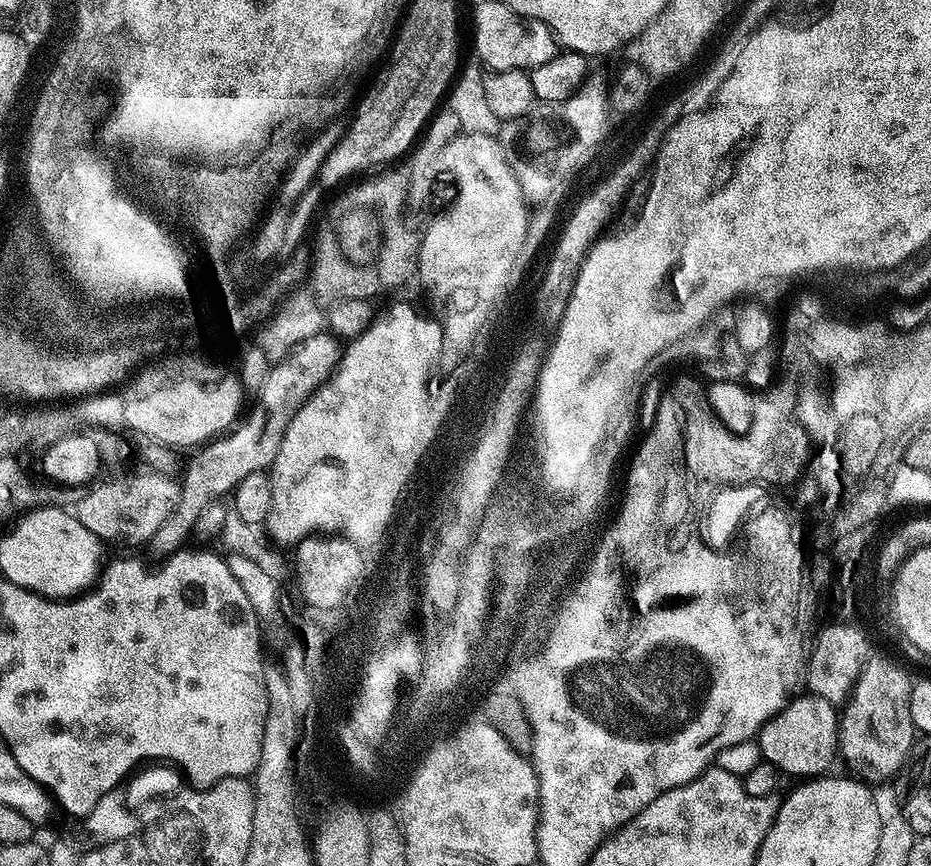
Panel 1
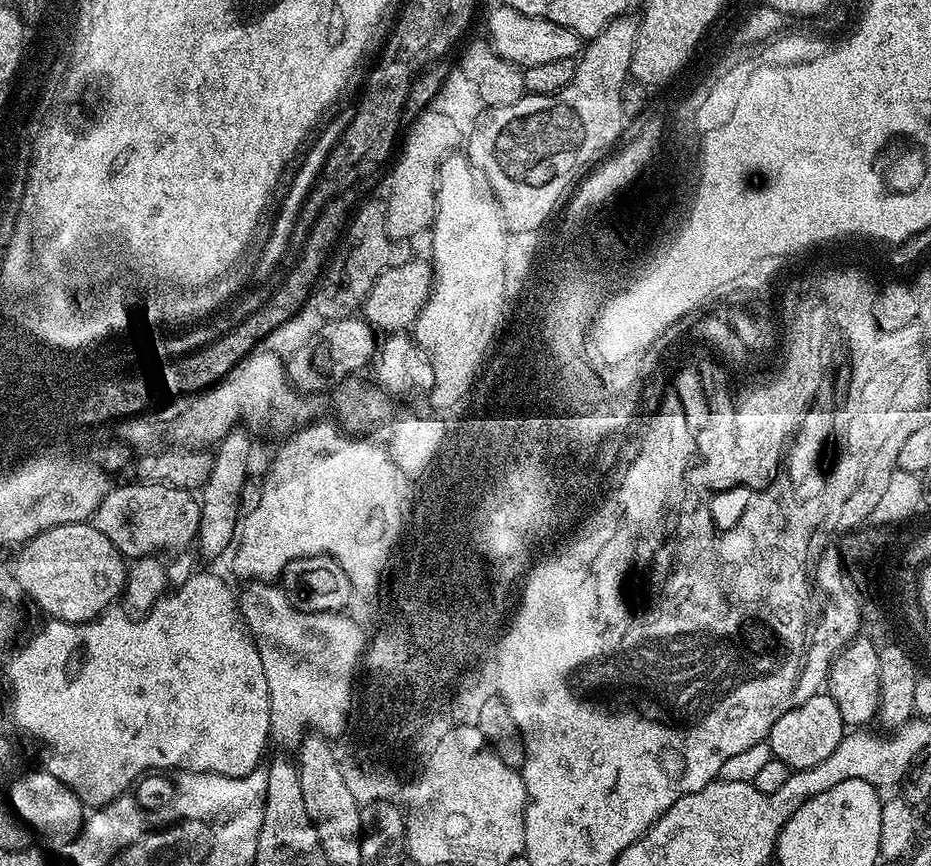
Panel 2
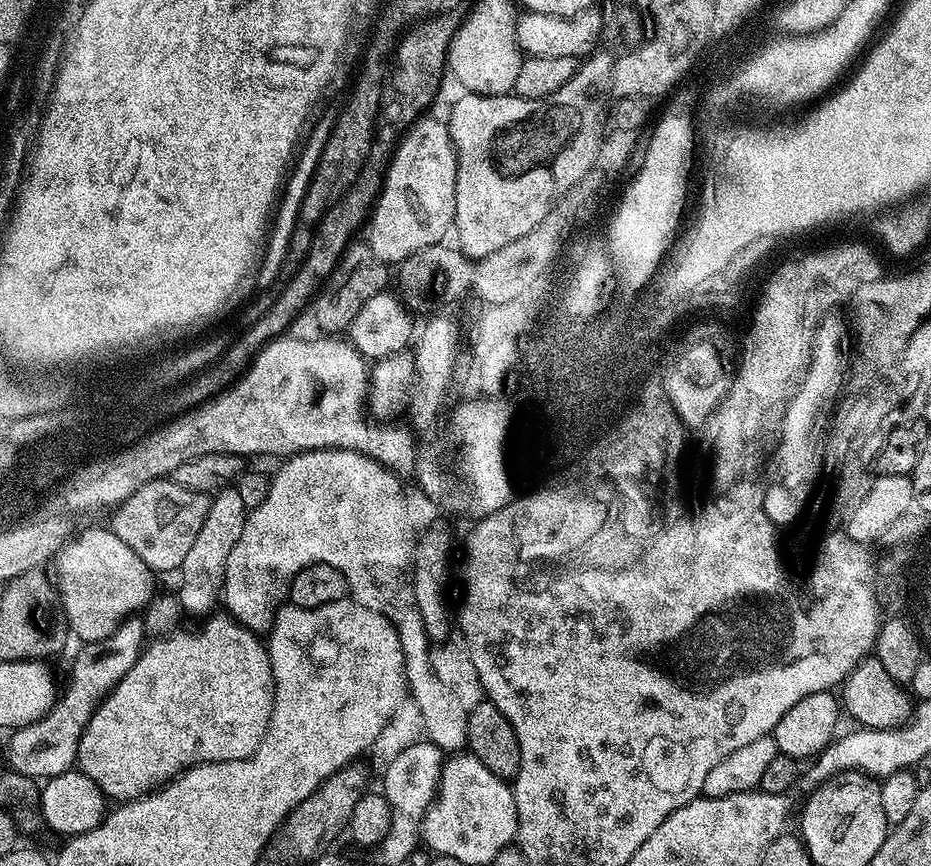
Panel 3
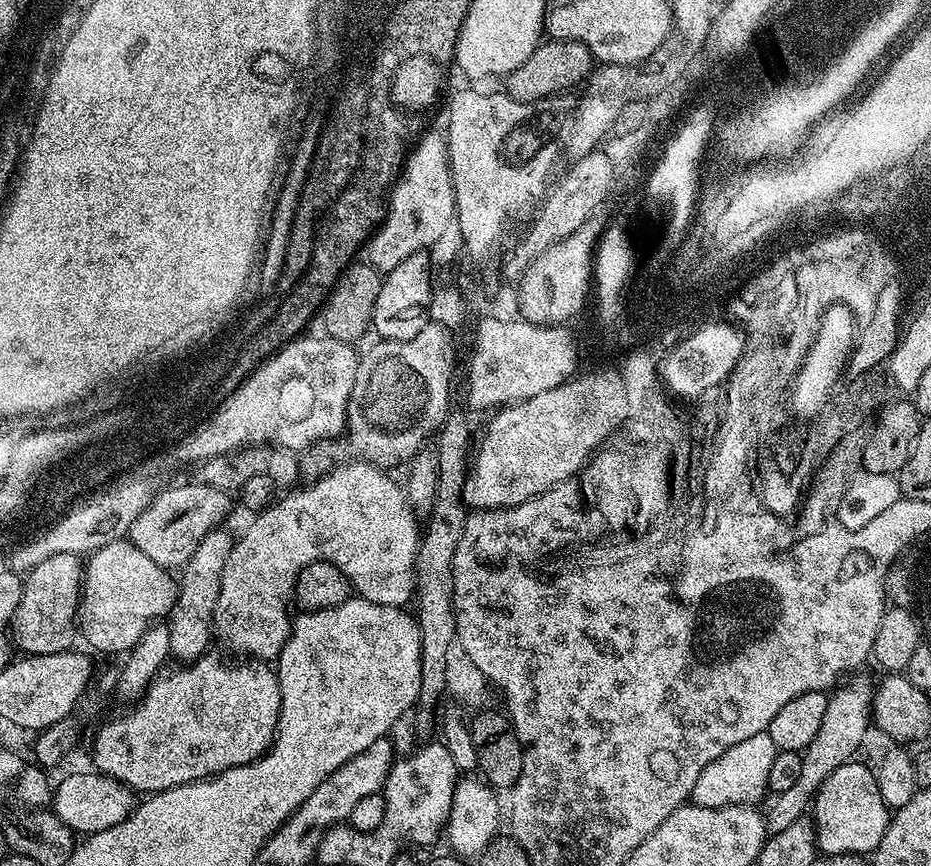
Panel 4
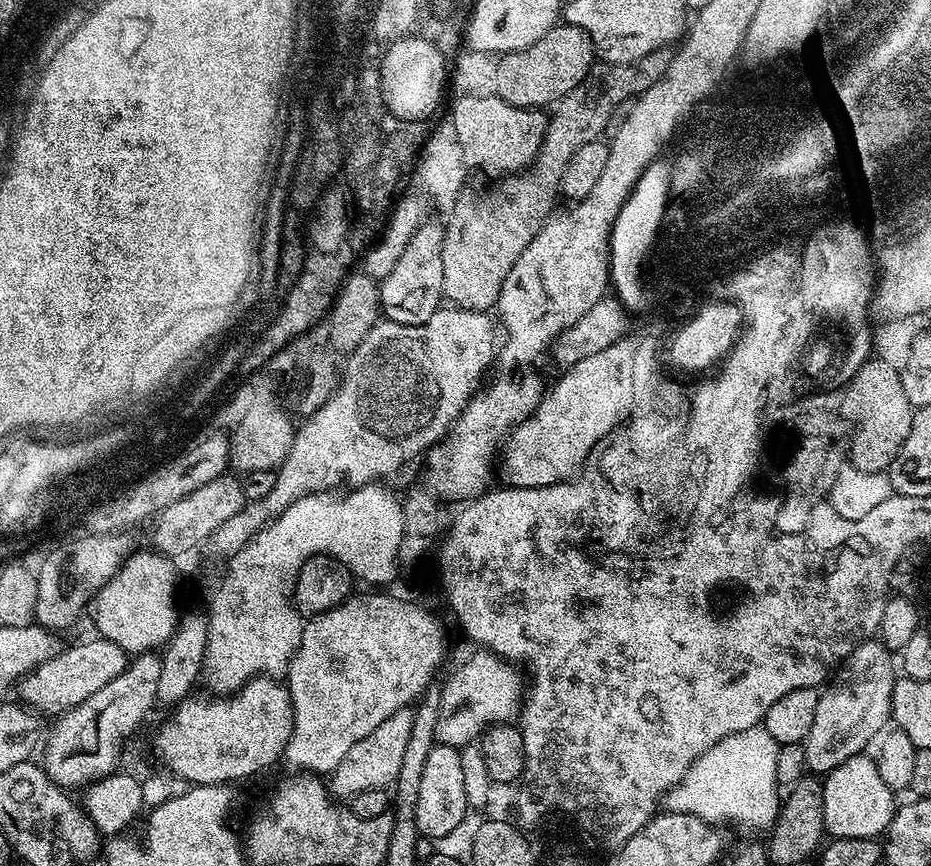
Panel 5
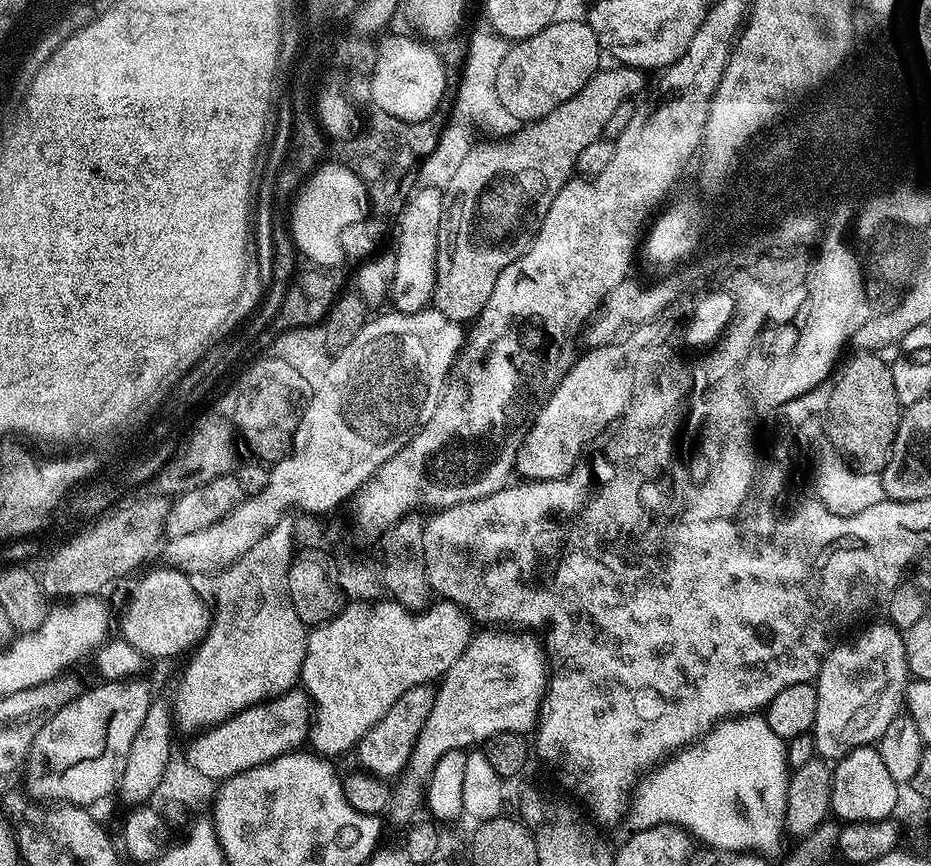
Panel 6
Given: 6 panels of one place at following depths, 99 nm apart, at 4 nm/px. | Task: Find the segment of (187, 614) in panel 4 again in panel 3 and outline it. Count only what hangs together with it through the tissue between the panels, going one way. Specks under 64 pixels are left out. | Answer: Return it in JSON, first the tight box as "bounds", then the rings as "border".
{"bounds":[177,486,248,615],"border":[[[226,486],[213,495],[208,505],[206,521],[202,524],[198,535],[186,554],[185,561],[178,569],[180,586],[177,593],[181,600],[181,606],[185,613],[209,615],[219,603],[223,593],[226,559],[230,551],[242,536],[245,529],[248,509],[242,502],[242,496],[238,494],[234,486]]]}

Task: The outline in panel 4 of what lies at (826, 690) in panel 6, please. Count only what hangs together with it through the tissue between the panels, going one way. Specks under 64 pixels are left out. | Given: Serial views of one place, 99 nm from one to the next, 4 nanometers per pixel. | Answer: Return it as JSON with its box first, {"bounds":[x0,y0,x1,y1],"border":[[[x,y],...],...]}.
{"bounds":[764,684,873,836],"border":[[[848,684],[845,688],[839,688],[829,695],[826,714],[822,717],[822,728],[818,730],[818,734],[814,734],[814,742],[810,742],[810,746],[802,753],[802,774],[794,785],[794,790],[791,794],[777,795],[773,799],[776,801],[769,806],[768,812],[766,811],[764,830],[768,836],[782,834],[782,830],[786,830],[790,822],[801,819],[805,815],[804,810],[807,806],[809,809],[810,801],[820,788],[816,780],[820,780],[820,776],[824,776],[828,768],[838,770],[838,766],[849,763],[855,757],[852,755],[863,745],[865,736],[869,735],[873,689],[868,689],[864,684]]]}

